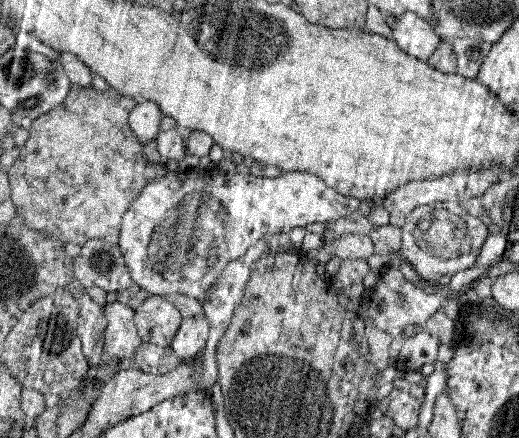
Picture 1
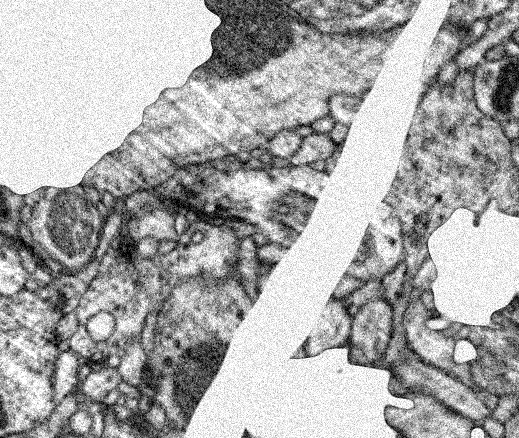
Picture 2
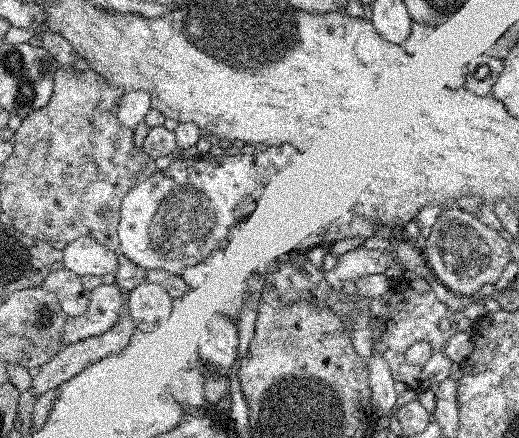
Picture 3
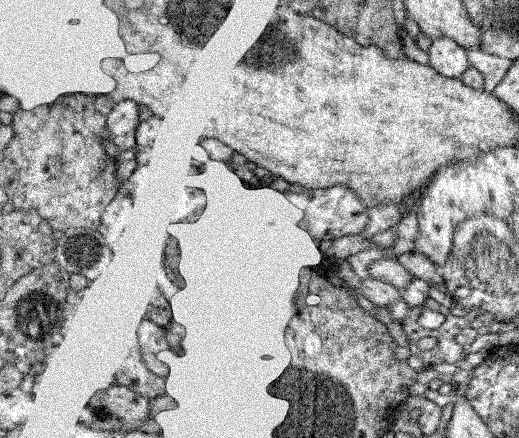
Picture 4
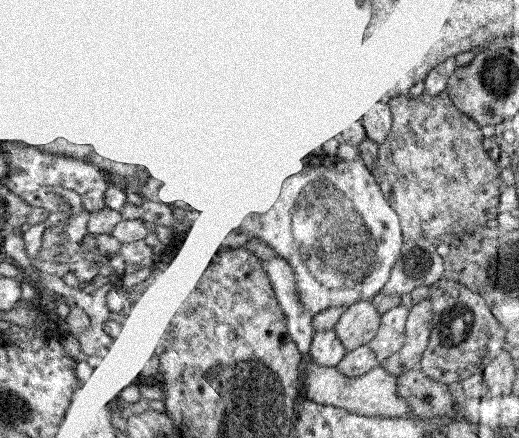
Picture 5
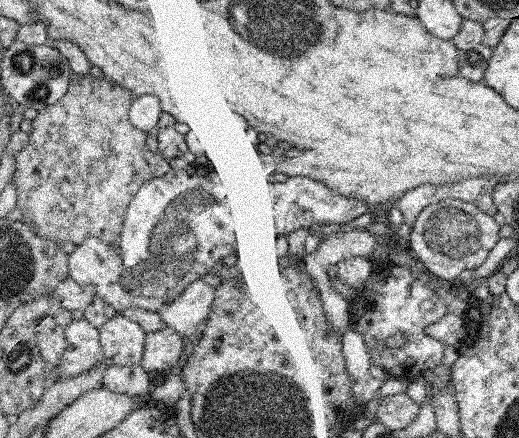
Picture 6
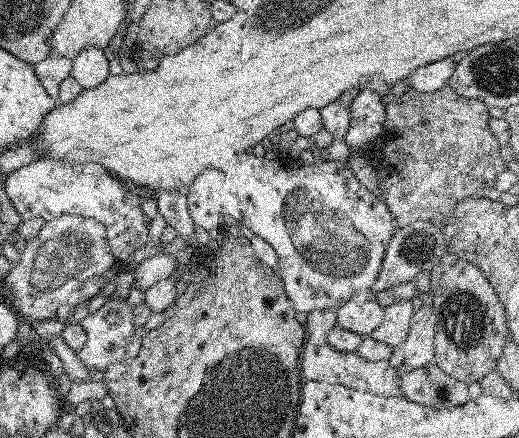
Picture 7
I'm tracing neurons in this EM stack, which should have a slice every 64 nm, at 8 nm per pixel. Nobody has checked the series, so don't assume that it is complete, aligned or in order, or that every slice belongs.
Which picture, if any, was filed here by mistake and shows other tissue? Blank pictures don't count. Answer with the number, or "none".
none

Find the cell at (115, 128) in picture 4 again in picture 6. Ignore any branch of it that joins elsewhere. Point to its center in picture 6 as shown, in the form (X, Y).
(143, 113)

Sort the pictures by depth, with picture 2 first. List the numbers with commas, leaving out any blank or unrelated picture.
2, 3, 6, 1, 5, 4, 7

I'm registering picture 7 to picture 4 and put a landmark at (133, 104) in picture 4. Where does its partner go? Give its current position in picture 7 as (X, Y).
(359, 92)

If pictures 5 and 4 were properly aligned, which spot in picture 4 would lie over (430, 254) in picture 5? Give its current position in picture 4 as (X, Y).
(67, 242)

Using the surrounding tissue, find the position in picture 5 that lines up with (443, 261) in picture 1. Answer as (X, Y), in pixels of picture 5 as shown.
(70, 263)

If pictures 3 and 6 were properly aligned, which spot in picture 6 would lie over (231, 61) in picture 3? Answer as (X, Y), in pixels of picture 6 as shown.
(276, 55)

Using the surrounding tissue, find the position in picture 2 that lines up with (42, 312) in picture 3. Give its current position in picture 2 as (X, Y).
(477, 335)

